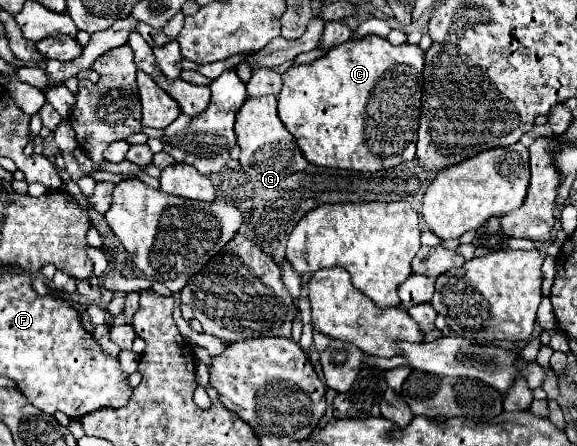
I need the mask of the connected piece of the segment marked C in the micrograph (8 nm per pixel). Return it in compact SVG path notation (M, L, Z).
M366 36L360 40L348 40L336 48L332 48L326 56L314 60L312 64L294 64L288 68L282 78L284 86L278 94L278 116L286 130L296 138L298 148L302 150L304 158L316 166L328 166L328 168L344 168L344 170L358 170L358 172L376 172L384 168L398 166L402 162L414 160L416 156L416 132L418 132L418 118L420 118L420 102L422 102L422 68L424 68L424 50L412 44L392 46L388 40L378 36Z

